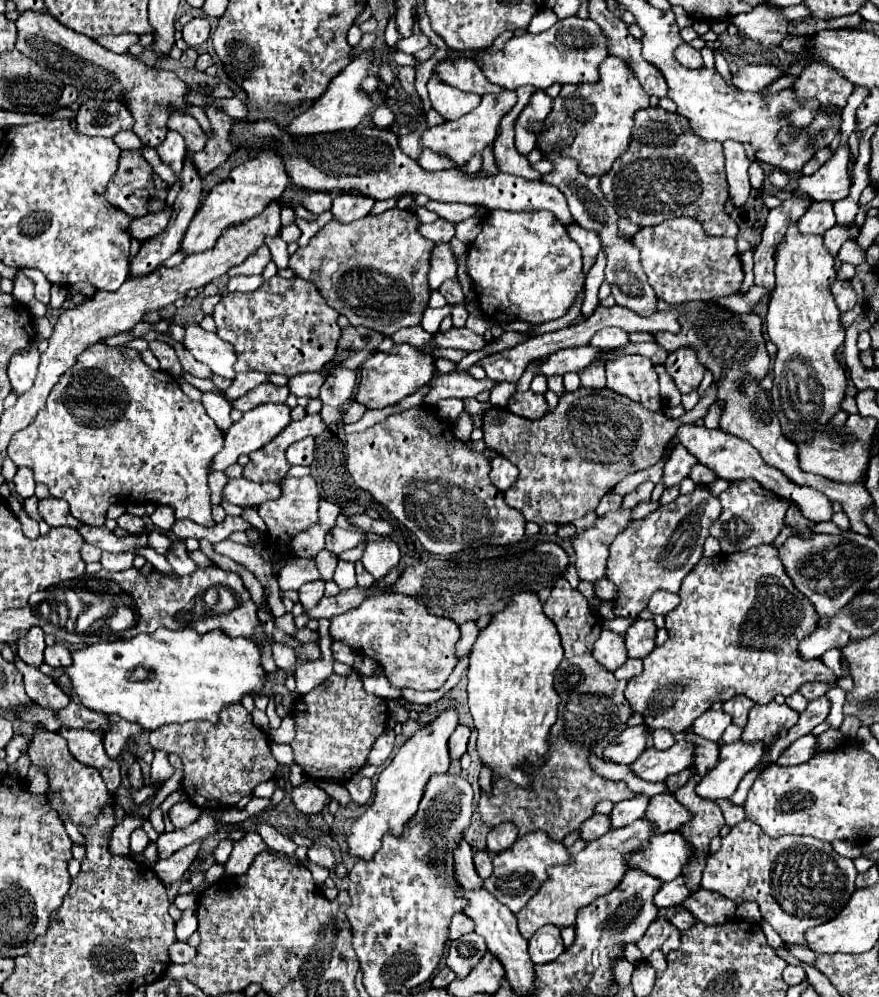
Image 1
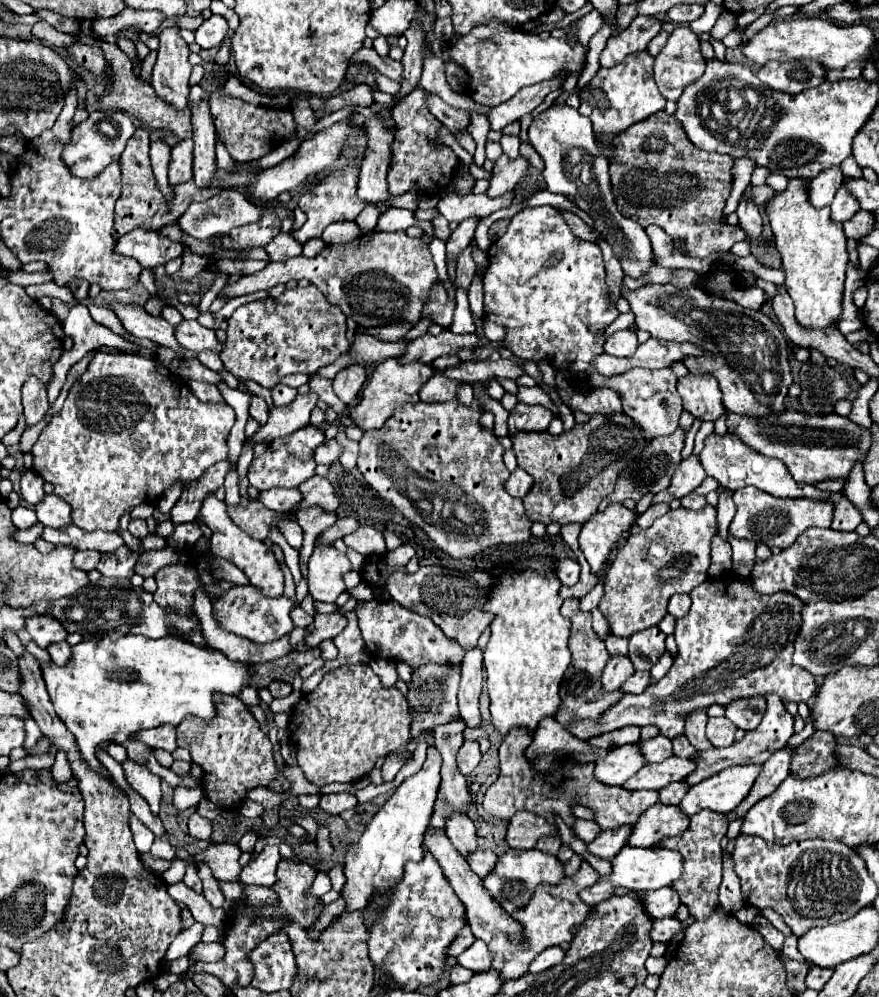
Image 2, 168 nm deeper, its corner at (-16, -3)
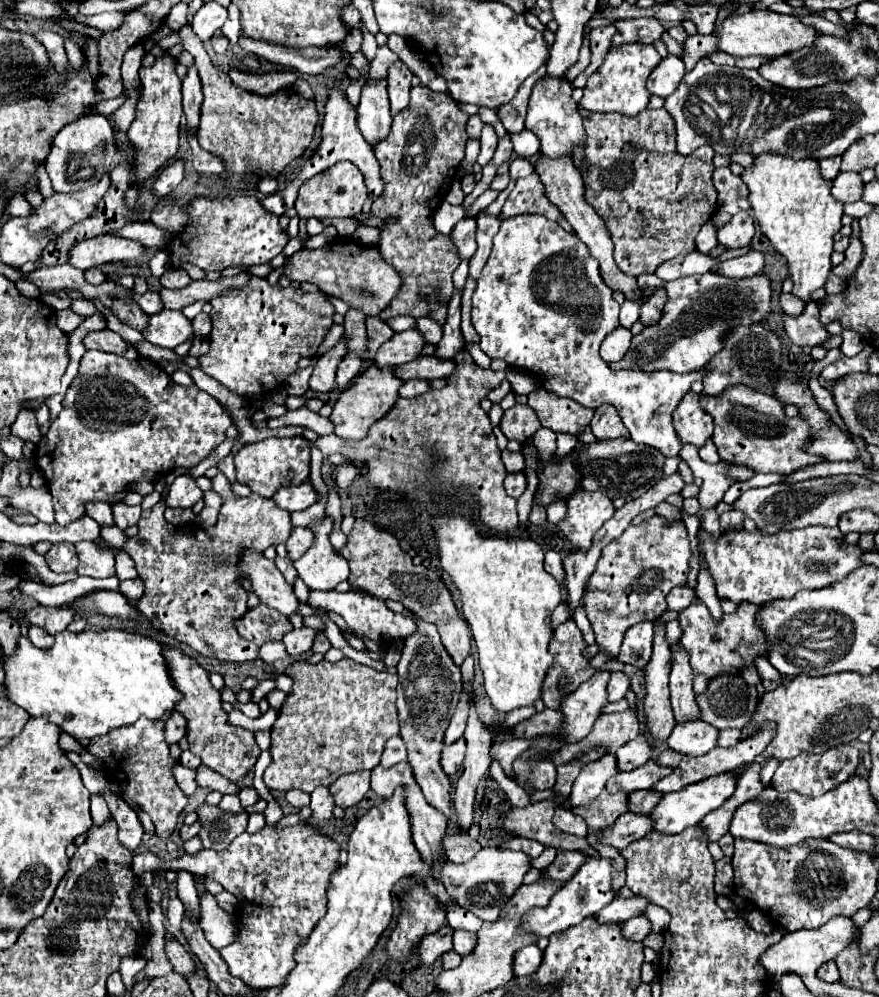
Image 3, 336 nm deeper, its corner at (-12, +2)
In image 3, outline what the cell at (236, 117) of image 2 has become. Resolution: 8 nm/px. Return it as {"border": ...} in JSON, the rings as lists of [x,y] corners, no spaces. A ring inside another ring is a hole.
{"border":[[[186,24],[178,34],[182,38],[184,50],[194,56],[204,88],[198,142],[206,152],[218,156],[226,164],[228,174],[254,172],[258,176],[278,176],[292,160],[304,154],[312,142],[318,120],[314,100],[302,98],[294,88],[284,88],[270,96],[246,92],[238,88],[226,72],[218,70],[210,62],[204,42],[200,42],[190,24]]]}

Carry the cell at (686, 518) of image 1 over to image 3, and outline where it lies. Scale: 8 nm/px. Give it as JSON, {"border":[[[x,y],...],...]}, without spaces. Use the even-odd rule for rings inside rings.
{"border":[[[652,516],[644,520],[638,526],[628,526],[626,532],[610,542],[608,546],[602,548],[602,556],[596,564],[594,574],[588,580],[586,594],[582,598],[582,604],[586,608],[586,616],[592,624],[596,644],[600,650],[604,650],[610,658],[618,656],[624,632],[644,620],[656,620],[664,610],[666,610],[666,594],[674,586],[684,586],[686,584],[686,574],[688,574],[688,560],[692,556],[688,534],[684,522],[668,522],[662,516]]]}

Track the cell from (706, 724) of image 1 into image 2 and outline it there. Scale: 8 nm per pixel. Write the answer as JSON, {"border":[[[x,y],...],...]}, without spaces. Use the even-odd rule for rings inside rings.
{"border":[[[710,717],[706,725],[706,737],[714,747],[728,747],[734,743],[738,727],[726,717]]]}

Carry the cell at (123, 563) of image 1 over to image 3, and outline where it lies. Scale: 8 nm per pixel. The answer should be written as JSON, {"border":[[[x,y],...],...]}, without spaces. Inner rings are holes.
{"border":[[[78,542],[74,544],[78,554],[78,576],[90,578],[108,578],[114,576],[114,554],[110,550],[96,548],[94,542]]]}

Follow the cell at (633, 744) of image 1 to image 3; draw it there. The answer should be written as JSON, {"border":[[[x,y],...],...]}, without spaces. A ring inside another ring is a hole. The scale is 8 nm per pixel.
{"border":[[[606,754],[604,758],[590,762],[588,766],[582,768],[580,776],[576,778],[574,786],[572,786],[572,794],[570,794],[570,808],[576,806],[588,806],[602,790],[604,784],[618,772],[616,768],[616,758],[612,754]]]}

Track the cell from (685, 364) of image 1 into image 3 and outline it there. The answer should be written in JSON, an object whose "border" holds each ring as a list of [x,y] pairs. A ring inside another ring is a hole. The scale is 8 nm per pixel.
{"border":[[[688,392],[674,410],[672,422],[682,444],[702,448],[712,436],[712,418],[700,408],[700,394]]]}

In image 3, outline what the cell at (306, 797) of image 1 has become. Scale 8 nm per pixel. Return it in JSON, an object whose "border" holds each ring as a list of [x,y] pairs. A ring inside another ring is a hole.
{"border":[[[368,770],[344,774],[330,786],[330,794],[334,796],[336,806],[340,806],[340,808],[350,808],[350,806],[358,804],[368,790],[370,790],[370,772]]]}

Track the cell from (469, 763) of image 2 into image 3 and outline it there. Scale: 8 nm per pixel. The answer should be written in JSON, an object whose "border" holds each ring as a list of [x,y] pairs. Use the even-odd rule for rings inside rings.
{"border":[[[464,738],[456,740],[452,746],[444,746],[444,750],[440,752],[440,766],[442,770],[452,776],[458,772],[458,768],[464,762],[464,754],[466,754],[466,742]]]}

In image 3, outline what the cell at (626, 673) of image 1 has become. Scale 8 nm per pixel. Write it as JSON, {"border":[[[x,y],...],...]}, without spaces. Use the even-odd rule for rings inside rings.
{"border":[[[612,672],[608,680],[608,702],[622,700],[624,694],[630,690],[630,680],[622,672]]]}

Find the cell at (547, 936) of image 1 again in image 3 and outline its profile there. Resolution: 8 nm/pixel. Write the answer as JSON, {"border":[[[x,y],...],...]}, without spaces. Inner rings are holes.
{"border":[[[536,944],[522,946],[520,950],[516,950],[514,976],[528,976],[528,974],[536,972],[540,962],[542,962],[542,950]]]}

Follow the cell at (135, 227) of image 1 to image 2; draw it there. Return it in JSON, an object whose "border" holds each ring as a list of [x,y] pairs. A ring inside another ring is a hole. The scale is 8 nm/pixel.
{"border":[[[136,229],[118,239],[116,251],[126,257],[134,257],[142,267],[158,267],[182,255],[184,245],[168,239],[160,231]]]}

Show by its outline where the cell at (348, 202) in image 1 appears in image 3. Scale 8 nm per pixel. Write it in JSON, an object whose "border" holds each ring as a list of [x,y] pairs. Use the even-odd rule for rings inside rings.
{"border":[[[386,78],[370,80],[362,88],[358,104],[358,128],[368,144],[376,146],[382,142],[392,126],[392,114],[386,92]]]}

